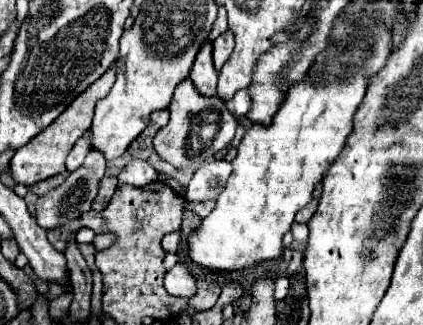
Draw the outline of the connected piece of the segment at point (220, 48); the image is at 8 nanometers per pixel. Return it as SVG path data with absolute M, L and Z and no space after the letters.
M231 30L223 32L219 38L213 40L213 64L215 64L215 68L223 66L223 62L229 58L233 46L235 46L235 38L233 38Z

